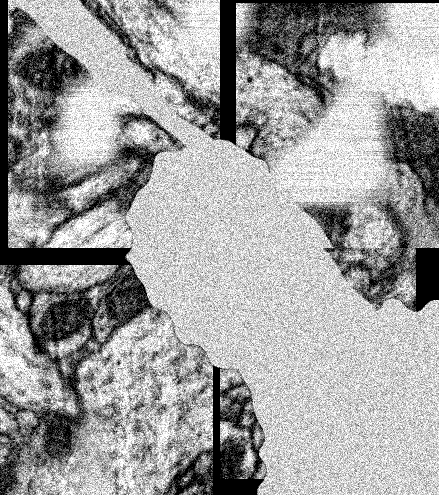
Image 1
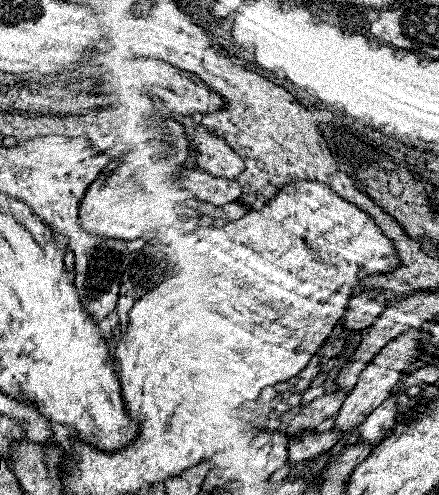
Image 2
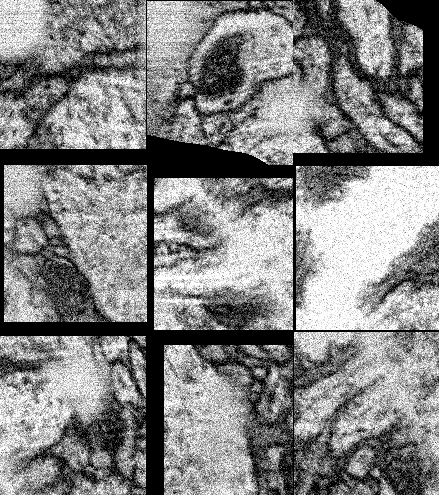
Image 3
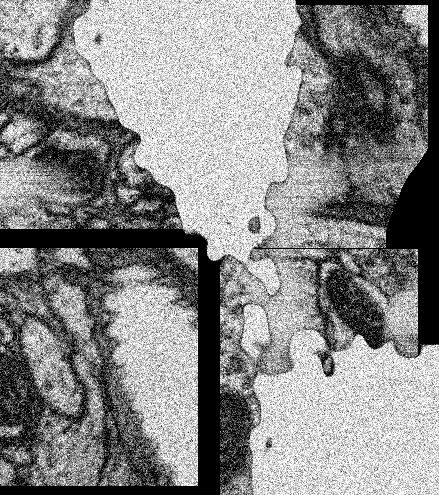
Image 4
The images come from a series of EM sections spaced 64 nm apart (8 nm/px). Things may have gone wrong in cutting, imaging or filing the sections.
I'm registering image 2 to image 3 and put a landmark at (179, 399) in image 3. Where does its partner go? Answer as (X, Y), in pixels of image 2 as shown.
(279, 333)

